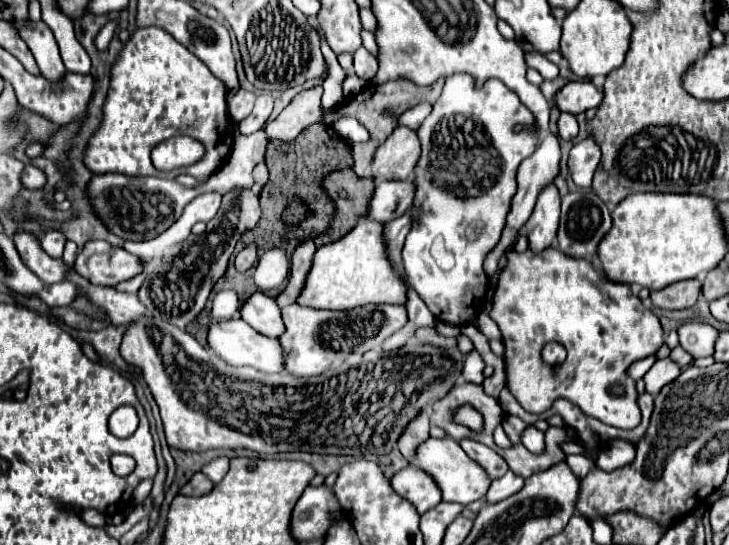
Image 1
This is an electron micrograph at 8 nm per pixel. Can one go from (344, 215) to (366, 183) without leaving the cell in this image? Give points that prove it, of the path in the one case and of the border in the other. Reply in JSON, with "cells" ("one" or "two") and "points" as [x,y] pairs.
{"cells":"one","points":[[358,202]]}

